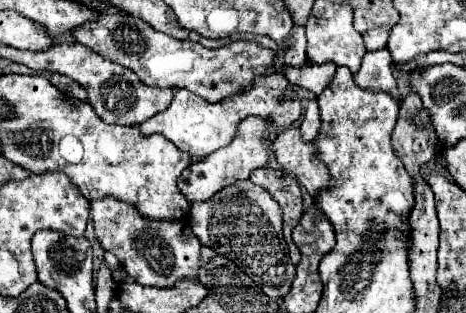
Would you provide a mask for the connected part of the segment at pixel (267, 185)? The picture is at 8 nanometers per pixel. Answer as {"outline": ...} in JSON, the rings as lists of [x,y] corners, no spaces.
{"outline":[[[259,168],[251,172],[253,184],[263,186],[271,198],[281,206],[283,210],[283,236],[289,248],[289,258],[295,266],[301,259],[301,254],[294,244],[291,232],[297,220],[303,216],[303,204],[301,204],[301,188],[295,176],[285,174],[283,170],[273,170],[273,168]]]}

